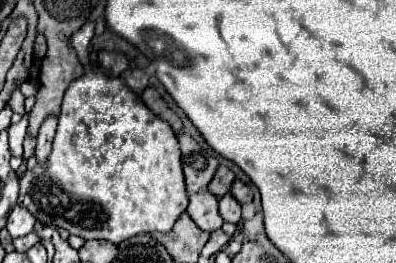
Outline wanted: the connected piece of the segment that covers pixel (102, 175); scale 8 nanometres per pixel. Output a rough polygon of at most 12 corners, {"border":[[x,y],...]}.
{"border":[[70,38],[47,166],[19,204],[83,240],[167,232],[179,140]]}

